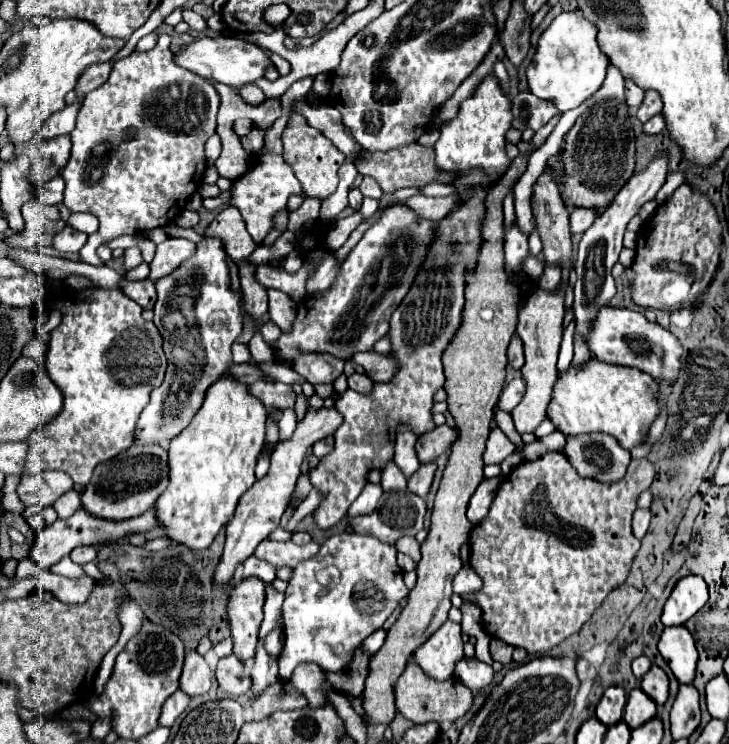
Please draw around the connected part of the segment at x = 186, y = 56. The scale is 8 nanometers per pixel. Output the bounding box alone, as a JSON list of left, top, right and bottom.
[176,35,274,89]

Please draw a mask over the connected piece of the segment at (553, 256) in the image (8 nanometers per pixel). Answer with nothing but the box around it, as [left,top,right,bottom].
[532,171,574,267]

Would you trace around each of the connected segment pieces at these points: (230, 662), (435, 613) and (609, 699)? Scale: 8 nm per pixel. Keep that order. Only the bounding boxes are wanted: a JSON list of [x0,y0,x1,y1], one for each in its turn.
[[216,655,252,695],[362,157,528,725],[596,687,626,727]]

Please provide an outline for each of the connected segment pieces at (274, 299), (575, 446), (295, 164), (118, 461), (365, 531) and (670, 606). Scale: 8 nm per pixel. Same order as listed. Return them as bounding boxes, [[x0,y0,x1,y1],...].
[[268,289,296,333],[564,433,632,483],[282,111,346,199],[82,445,170,519],[350,491,426,545],[662,575,708,625]]

